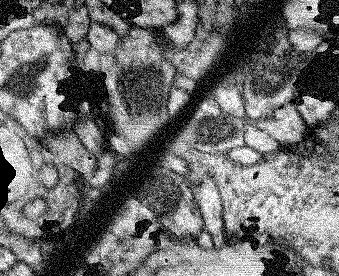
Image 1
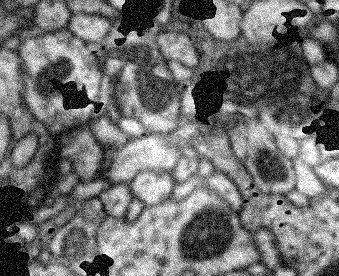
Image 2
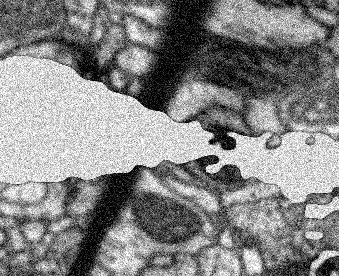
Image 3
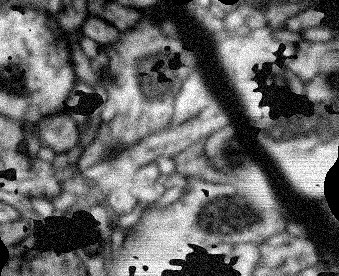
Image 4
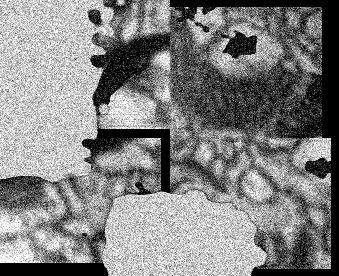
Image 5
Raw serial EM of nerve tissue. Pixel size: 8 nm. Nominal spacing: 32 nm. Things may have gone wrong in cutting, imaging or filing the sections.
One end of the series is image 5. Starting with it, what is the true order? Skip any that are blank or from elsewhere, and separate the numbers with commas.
5, 3, 4, 1, 2

